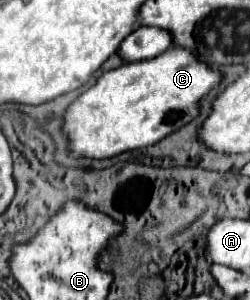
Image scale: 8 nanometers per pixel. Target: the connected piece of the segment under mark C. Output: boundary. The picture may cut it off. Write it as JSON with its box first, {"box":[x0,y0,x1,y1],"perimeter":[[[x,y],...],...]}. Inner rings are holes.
{"box":[64,45,222,159],"perimeter":[[[172,45],[156,59],[132,61],[106,71],[64,115],[70,149],[74,155],[104,159],[122,151],[150,147],[196,119],[200,115],[202,99],[222,81],[222,77],[222,71],[206,65],[196,59],[190,49],[178,45]]]}

